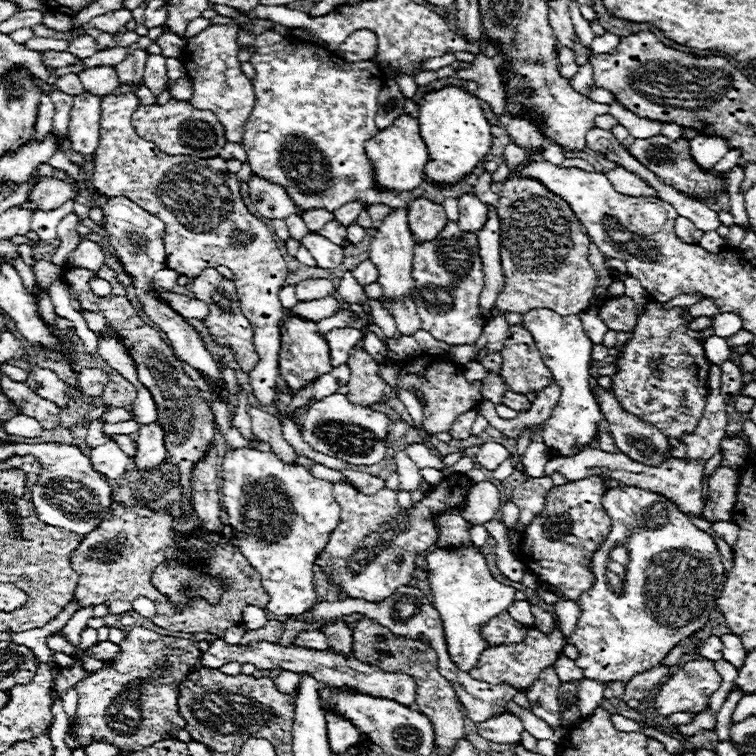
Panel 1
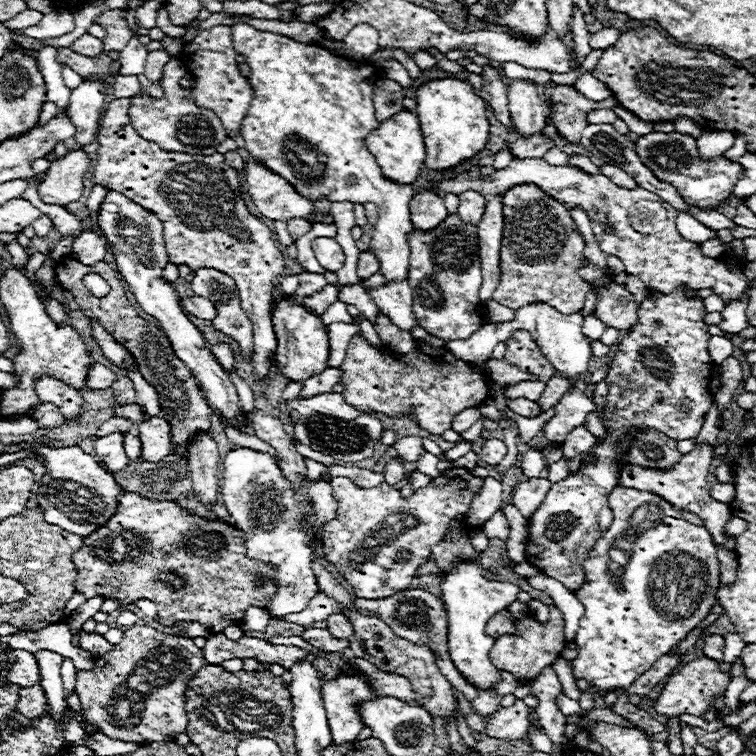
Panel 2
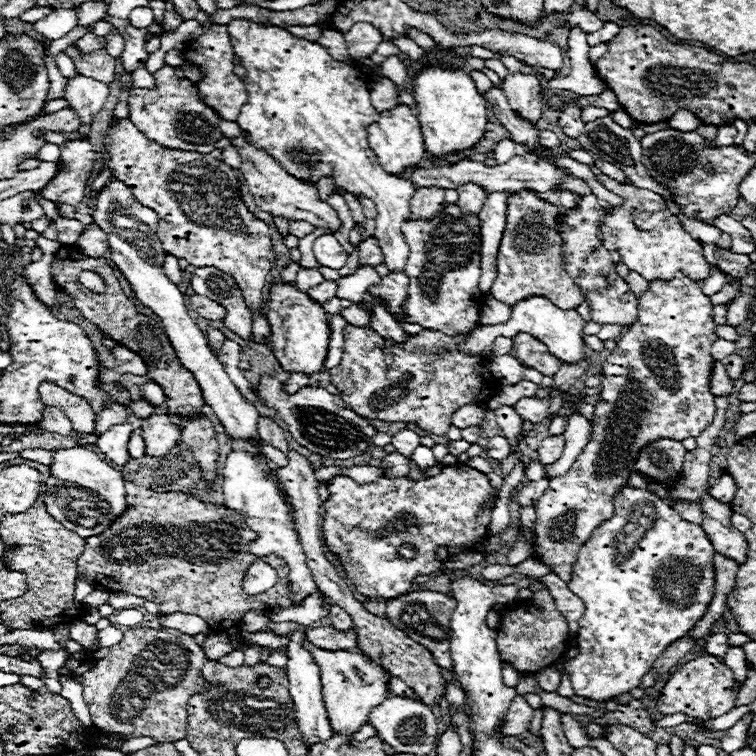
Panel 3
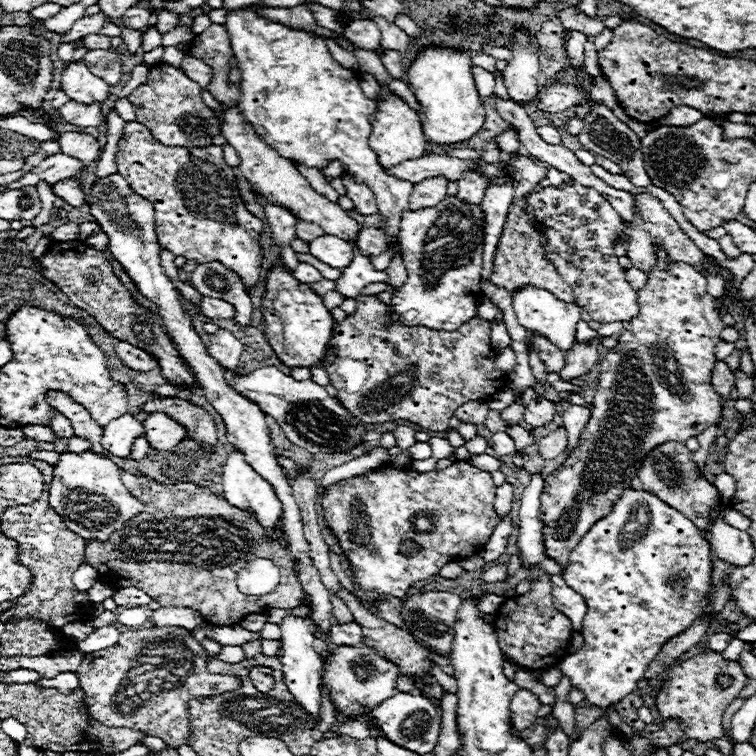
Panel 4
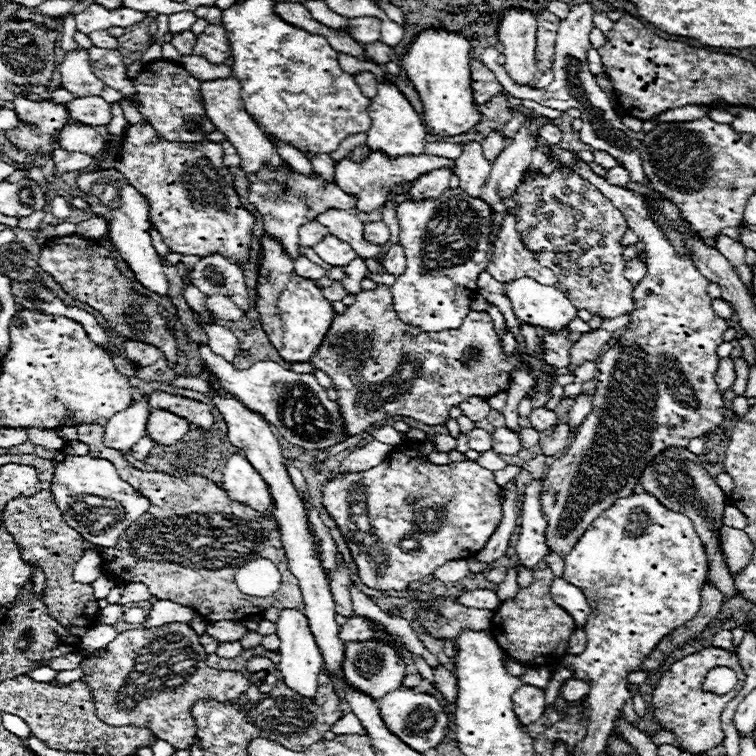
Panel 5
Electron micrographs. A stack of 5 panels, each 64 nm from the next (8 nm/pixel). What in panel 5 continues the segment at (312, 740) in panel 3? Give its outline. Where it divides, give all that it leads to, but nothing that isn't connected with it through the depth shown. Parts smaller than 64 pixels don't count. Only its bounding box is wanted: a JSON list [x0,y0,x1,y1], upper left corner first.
[276,608,324,698]

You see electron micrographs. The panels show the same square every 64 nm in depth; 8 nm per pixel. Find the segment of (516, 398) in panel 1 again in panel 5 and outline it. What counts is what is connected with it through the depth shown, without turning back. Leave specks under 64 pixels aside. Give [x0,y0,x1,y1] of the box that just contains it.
[528,408,558,432]

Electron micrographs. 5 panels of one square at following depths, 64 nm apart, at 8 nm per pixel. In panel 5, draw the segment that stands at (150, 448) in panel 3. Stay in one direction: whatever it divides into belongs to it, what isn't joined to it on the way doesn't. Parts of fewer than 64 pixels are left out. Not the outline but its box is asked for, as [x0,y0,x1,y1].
[148,408,190,444]

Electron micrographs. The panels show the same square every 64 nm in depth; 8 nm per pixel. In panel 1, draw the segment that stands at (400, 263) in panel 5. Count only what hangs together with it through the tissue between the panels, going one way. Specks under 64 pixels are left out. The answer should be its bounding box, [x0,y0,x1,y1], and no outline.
[380,296,420,336]

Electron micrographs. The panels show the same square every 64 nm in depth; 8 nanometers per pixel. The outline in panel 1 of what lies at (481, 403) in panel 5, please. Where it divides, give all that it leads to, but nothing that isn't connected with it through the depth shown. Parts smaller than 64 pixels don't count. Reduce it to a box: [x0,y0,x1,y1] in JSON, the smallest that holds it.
[450,410,478,440]

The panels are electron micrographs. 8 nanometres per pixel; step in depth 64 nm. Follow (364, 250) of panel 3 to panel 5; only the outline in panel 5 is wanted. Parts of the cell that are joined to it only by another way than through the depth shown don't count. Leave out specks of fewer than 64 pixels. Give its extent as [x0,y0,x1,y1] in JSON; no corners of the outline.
[364,220,390,246]

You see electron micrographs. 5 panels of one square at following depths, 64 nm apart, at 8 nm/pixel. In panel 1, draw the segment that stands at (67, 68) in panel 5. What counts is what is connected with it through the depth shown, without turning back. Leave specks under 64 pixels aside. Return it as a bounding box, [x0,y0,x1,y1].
[68,90,102,156]

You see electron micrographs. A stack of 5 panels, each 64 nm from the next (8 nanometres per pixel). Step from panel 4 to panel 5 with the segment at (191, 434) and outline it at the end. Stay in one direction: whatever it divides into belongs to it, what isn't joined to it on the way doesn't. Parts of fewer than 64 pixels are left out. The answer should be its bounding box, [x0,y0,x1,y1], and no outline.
[150,390,214,430]

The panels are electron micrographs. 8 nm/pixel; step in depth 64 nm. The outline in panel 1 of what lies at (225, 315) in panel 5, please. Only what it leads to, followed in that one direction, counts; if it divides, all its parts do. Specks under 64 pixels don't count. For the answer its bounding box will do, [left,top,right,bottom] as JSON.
[160,290,208,320]

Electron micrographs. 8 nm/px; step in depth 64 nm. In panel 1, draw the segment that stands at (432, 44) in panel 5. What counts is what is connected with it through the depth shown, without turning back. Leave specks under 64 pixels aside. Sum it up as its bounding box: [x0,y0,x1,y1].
[418,86,492,184]

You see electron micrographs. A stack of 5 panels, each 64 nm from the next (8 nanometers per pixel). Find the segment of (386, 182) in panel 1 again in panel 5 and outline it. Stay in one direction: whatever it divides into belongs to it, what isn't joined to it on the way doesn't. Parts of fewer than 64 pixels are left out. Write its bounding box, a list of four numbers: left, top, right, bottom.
[354,62,426,156]

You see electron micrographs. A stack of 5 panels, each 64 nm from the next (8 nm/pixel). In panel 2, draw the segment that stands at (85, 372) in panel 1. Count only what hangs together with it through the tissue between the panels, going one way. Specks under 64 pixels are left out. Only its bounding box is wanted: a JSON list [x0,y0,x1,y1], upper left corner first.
[86,364,116,390]

